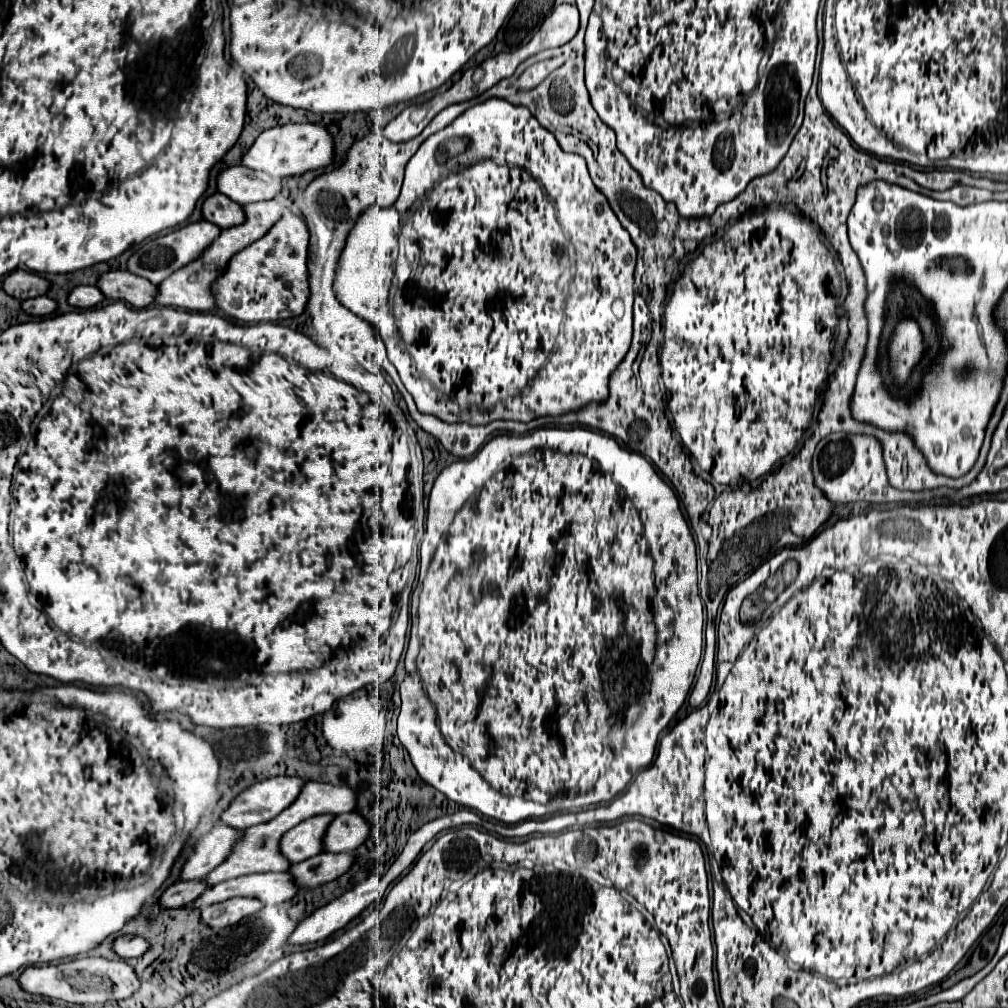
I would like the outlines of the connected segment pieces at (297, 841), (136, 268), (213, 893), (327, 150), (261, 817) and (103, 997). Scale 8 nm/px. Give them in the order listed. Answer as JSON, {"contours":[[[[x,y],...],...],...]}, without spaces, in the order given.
{"contours":[[[[318,815],[286,831],[286,835],[282,835],[282,855],[286,855],[290,863],[300,863],[322,853],[322,835],[332,819],[330,815]]],[[[196,221],[196,223],[190,223],[190,225],[184,225],[180,227],[178,231],[172,231],[164,237],[156,237],[156,239],[150,239],[150,241],[144,241],[140,245],[140,249],[136,249],[130,257],[128,257],[128,271],[134,273],[134,275],[140,275],[144,279],[150,279],[150,283],[158,285],[160,281],[164,281],[170,273],[174,273],[176,269],[184,267],[186,263],[194,261],[216,237],[218,237],[220,229],[208,221]]],[[[254,873],[212,885],[202,895],[198,895],[198,899],[194,899],[194,905],[190,903],[186,907],[202,909],[210,903],[222,903],[224,899],[232,897],[254,897],[262,903],[284,903],[296,893],[298,887],[286,873]]],[[[298,123],[298,125],[282,125],[282,127],[272,127],[266,129],[258,135],[254,145],[242,155],[240,165],[264,171],[276,179],[282,177],[292,177],[292,175],[302,175],[310,169],[320,169],[330,165],[332,161],[332,137],[326,129],[314,123]]],[[[272,777],[250,785],[220,813],[220,821],[234,829],[246,829],[262,821],[274,819],[300,793],[304,779],[300,777]]],[[[78,957],[64,961],[60,965],[30,965],[18,977],[20,989],[32,995],[44,995],[52,999],[62,999],[68,1003],[92,1005],[106,1003],[112,999],[126,999],[138,989],[138,979],[132,967],[124,961],[108,961],[102,957]]]]}

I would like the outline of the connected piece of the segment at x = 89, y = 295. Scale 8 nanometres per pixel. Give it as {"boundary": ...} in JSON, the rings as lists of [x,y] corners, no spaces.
{"boundary":[[[84,285],[74,287],[70,291],[70,295],[68,295],[68,303],[72,307],[78,307],[78,309],[90,309],[90,307],[98,305],[102,299],[104,299],[104,295],[100,293],[100,289],[92,287],[92,285],[88,285],[88,287],[84,287]]]}

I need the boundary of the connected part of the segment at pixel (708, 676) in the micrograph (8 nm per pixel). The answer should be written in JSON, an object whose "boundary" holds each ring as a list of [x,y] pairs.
{"boundary":[[[704,659],[702,673],[700,673],[698,681],[692,687],[690,697],[688,697],[688,701],[690,701],[692,707],[698,707],[708,697],[712,686],[712,677],[714,677],[712,675],[712,669],[714,669],[714,659]]]}

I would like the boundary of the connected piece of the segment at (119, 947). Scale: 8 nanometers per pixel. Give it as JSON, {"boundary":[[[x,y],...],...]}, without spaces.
{"boundary":[[[120,935],[112,941],[112,949],[118,957],[130,959],[130,957],[140,957],[148,949],[148,941],[142,937],[130,937],[130,935]]]}

